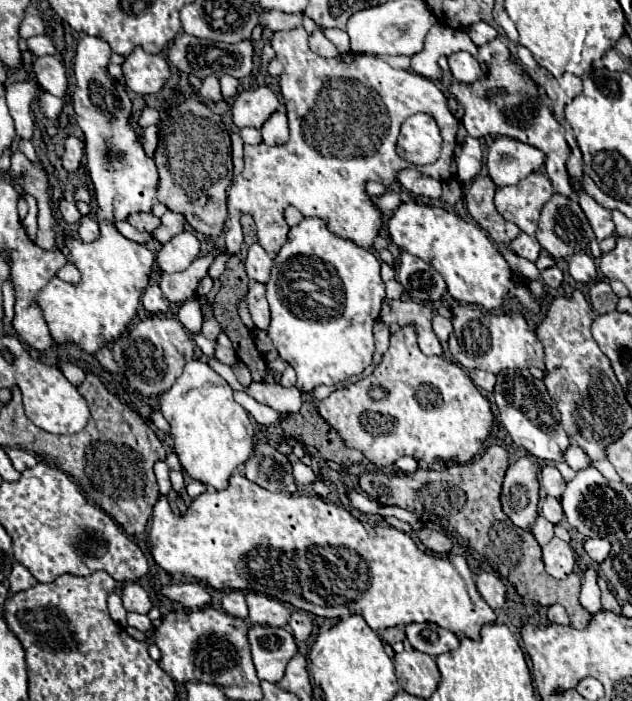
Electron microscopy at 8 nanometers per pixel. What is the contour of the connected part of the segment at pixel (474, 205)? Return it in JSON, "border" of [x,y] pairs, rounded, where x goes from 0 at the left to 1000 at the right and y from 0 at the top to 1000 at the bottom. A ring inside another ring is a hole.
{"border":[[[761,250],[752,252],[748,261],[739,267],[736,272],[736,292],[742,307],[748,310],[748,315],[783,344],[783,347],[796,347],[805,350],[818,335],[821,335],[821,324],[815,318],[799,315],[783,292],[780,292],[780,275],[783,275],[783,261],[777,258],[774,250]]]}

